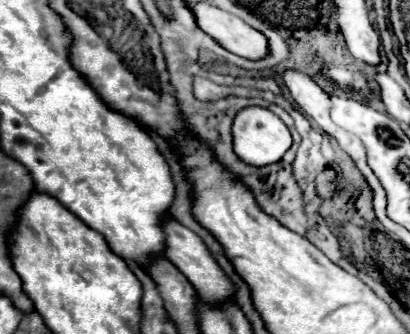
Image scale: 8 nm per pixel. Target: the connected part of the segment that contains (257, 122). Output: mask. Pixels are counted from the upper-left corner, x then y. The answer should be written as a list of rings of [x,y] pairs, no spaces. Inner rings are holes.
[[[246,107],[244,111],[240,111],[240,115],[236,115],[234,119],[232,135],[234,135],[234,153],[244,163],[254,165],[254,167],[266,167],[268,163],[280,161],[292,145],[288,127],[274,113],[260,107]]]

